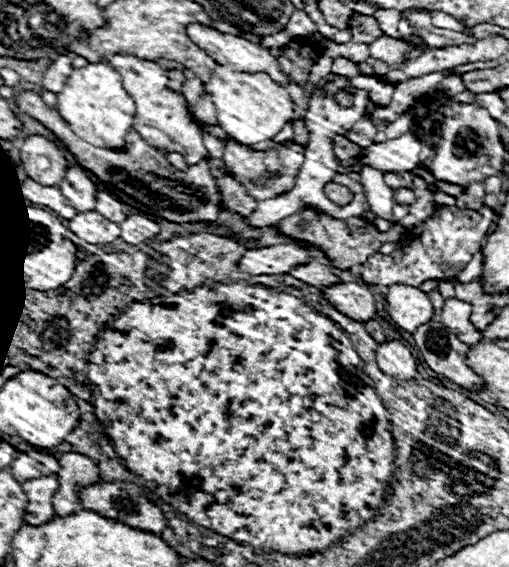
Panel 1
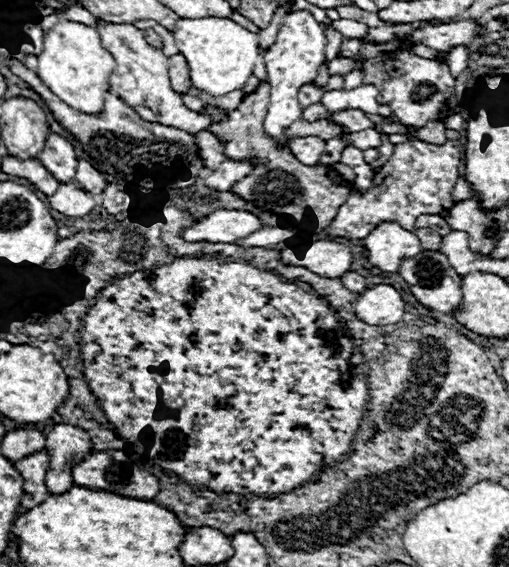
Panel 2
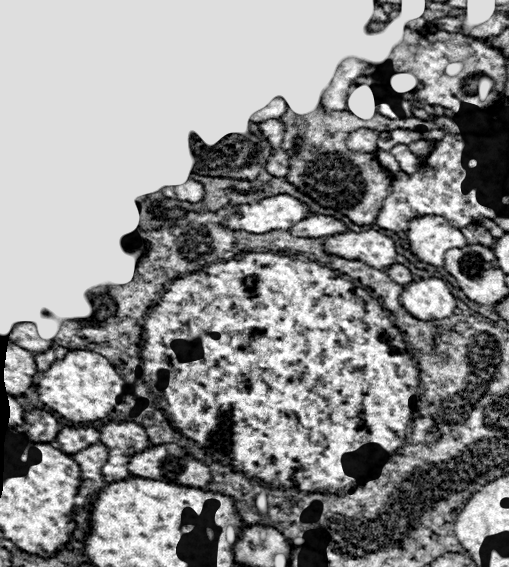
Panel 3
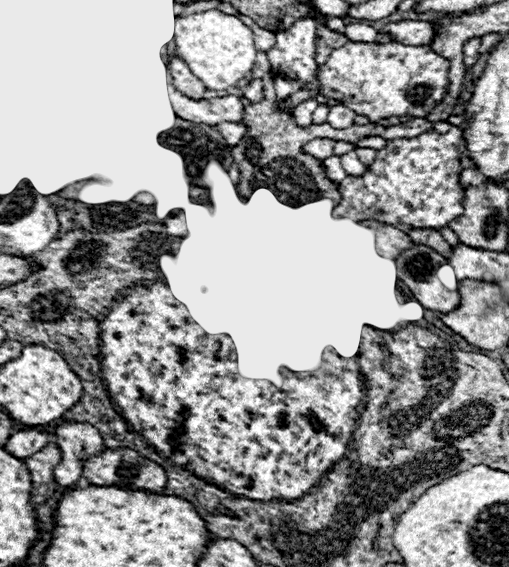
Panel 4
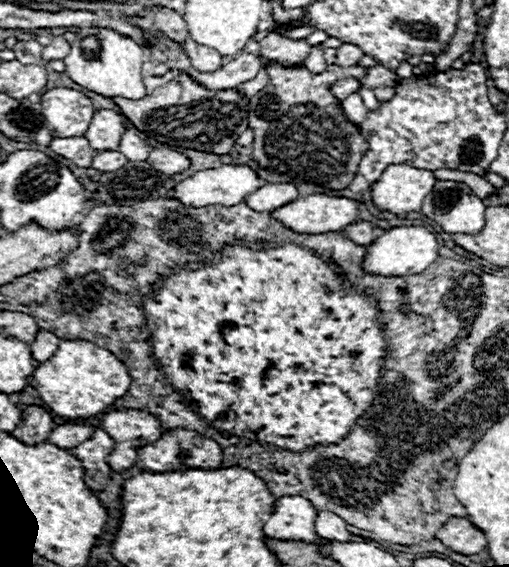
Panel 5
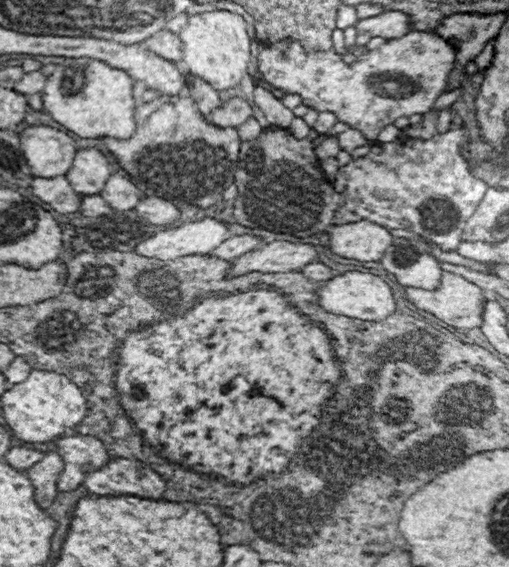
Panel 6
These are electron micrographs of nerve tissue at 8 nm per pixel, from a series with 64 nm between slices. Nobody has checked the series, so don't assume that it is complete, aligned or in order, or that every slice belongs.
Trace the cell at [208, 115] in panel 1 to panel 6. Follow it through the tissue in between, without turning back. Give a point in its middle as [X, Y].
[204, 97]

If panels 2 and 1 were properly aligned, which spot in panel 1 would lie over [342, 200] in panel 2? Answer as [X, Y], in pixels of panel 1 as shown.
[369, 249]

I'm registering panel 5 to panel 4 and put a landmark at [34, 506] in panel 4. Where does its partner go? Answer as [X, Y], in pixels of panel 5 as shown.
[83, 491]

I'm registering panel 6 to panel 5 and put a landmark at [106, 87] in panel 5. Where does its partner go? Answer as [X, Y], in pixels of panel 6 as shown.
[85, 120]

